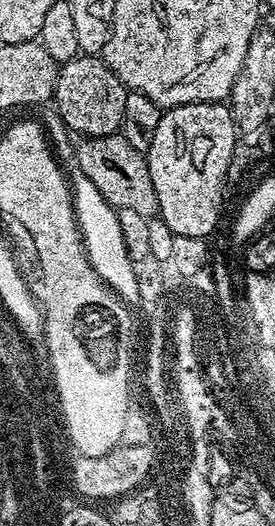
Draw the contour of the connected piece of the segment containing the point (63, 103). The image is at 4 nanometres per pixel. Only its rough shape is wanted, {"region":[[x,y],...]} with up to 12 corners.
{"region":[[99,56],[59,66],[55,112],[84,139],[120,133],[129,92]]}

